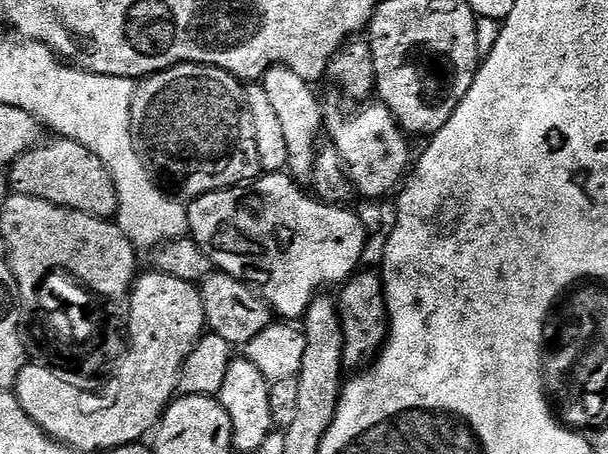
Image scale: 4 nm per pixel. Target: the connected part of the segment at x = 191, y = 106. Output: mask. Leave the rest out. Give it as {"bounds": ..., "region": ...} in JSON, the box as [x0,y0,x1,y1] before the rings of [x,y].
{"bounds":[131,63,264,201],"region":[[[182,63],[159,71],[155,75],[149,75],[146,79],[138,80],[131,102],[131,136],[139,154],[156,172],[159,170],[175,186],[174,194],[183,201],[200,199],[202,195],[207,195],[210,191],[225,191],[229,187],[251,185],[264,174],[261,169],[261,157],[257,157],[257,132],[253,129],[253,116],[249,114],[247,108],[247,93],[244,84],[225,69],[217,69],[200,63]]]}

